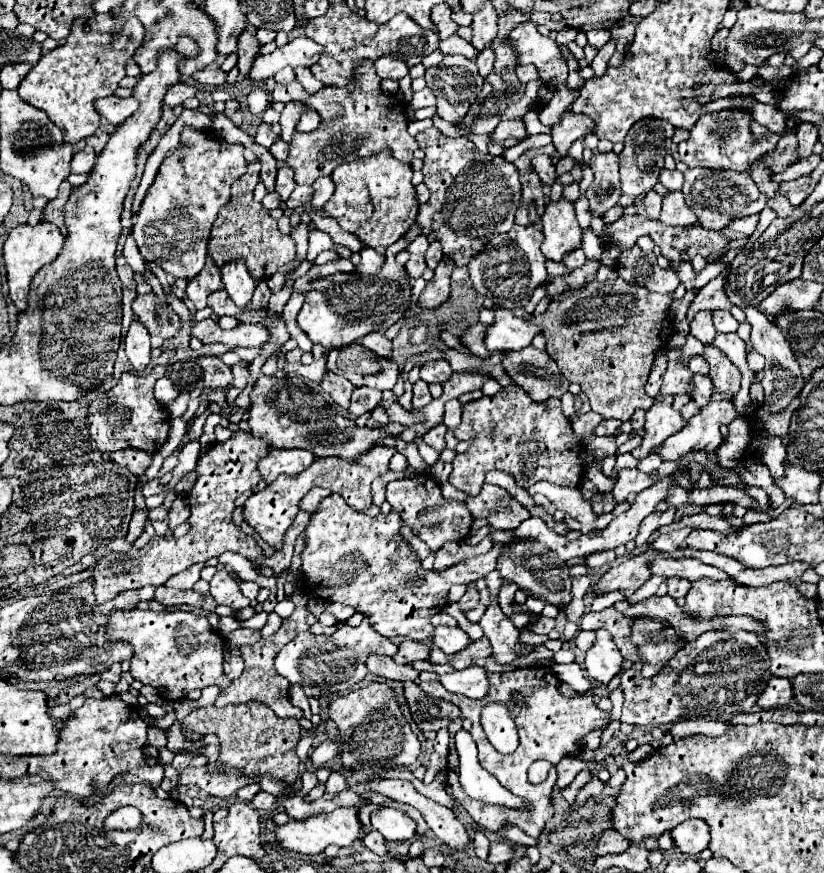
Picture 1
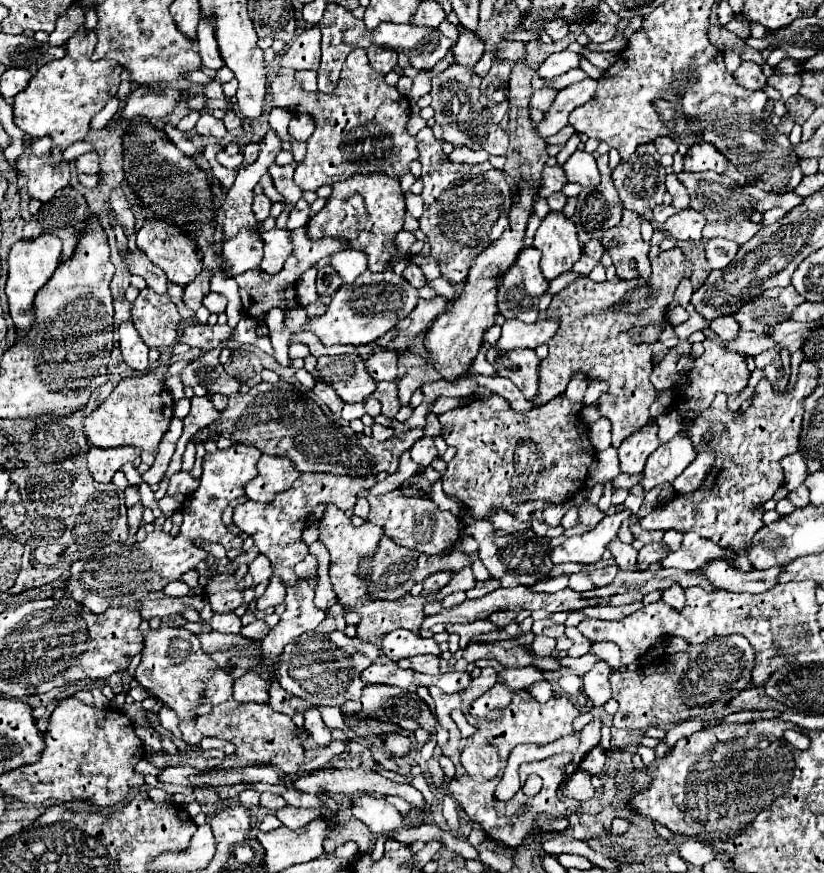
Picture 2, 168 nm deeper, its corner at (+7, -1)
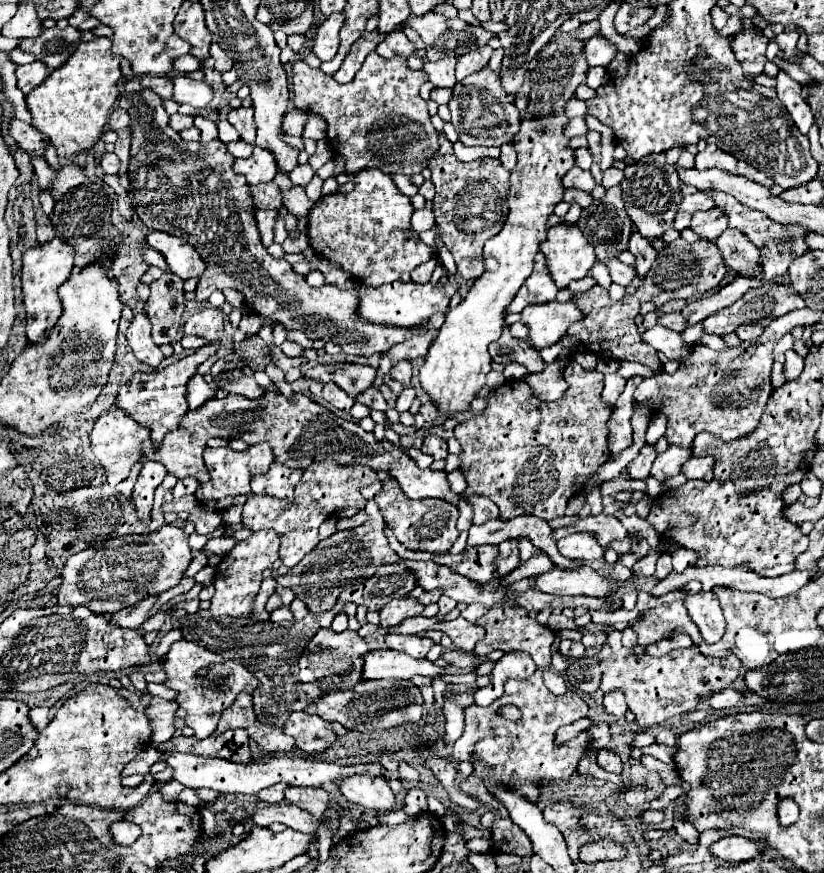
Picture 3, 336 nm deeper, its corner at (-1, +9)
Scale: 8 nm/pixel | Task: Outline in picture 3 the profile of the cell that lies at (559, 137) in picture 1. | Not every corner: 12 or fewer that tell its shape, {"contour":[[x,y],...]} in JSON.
{"contour":[[587,147],[575,149],[575,165],[589,169],[593,159]]}

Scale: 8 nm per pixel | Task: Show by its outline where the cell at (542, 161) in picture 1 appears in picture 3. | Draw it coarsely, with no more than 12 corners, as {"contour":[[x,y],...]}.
{"contour":[[577,165],[565,173],[563,187],[591,193],[595,187],[591,171]]}

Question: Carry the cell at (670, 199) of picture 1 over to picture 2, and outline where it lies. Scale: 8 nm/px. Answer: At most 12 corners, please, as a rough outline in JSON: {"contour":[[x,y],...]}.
{"contour":[[689,209],[665,221],[673,239],[699,241],[705,215]]}

